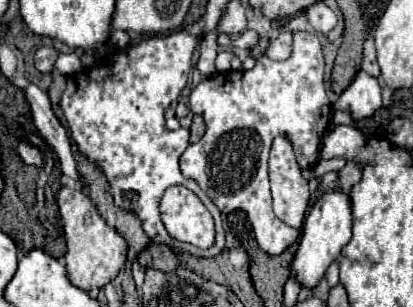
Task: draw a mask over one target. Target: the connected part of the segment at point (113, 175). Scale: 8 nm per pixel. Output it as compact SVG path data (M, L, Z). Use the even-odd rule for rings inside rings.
M183 30L161 38L147 38L141 44L129 46L113 58L107 70L105 66L99 66L93 70L83 70L77 76L69 76L61 98L61 108L79 150L87 154L89 160L97 162L97 166L105 172L115 204L123 210L135 212L141 218L151 242L167 244L197 258L215 258L225 250L221 212L199 188L199 184L185 178L179 170L179 158L189 146L189 130L167 130L163 116L165 106L169 106L187 84L195 46L197 38ZM175 184L187 186L209 210L215 210L217 238L213 248L199 250L191 244L177 242L167 234L161 222L159 202L165 190Z

